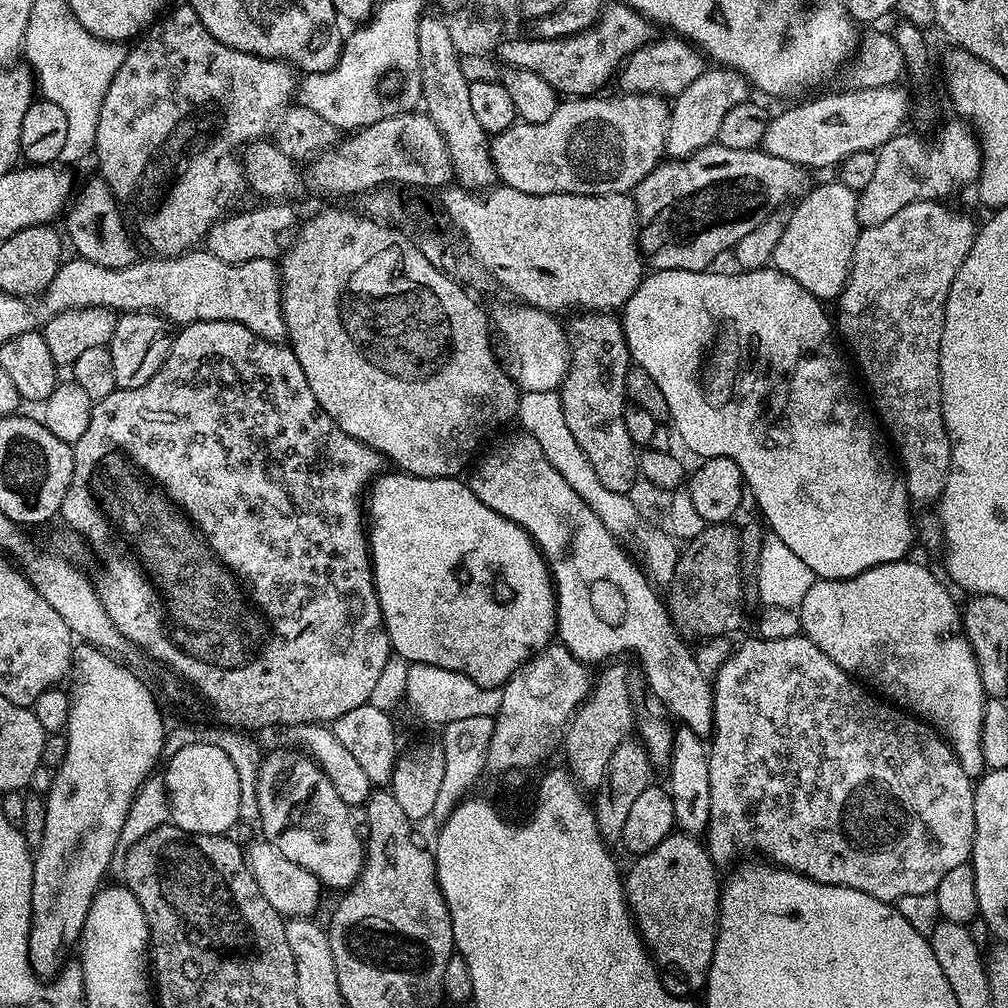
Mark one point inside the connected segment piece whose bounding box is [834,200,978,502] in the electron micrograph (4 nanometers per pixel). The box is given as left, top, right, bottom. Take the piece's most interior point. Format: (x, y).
(892, 307)

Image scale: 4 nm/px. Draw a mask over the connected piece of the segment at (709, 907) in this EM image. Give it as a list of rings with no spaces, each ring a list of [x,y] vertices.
[[[676,830],[667,836],[654,850],[637,855],[632,869],[627,869],[624,881],[624,896],[628,899],[628,909],[636,921],[636,929],[644,940],[649,956],[656,961],[661,973],[672,975],[671,983],[684,984],[683,991],[696,994],[703,989],[710,974],[710,962],[714,958],[714,946],[718,921],[720,919],[721,877],[716,877],[718,866],[712,860],[707,847],[697,837],[688,836]]]

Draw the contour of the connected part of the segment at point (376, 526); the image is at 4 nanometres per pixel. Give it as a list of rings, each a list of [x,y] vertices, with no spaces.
[[[399,470],[390,472],[377,475],[370,485],[366,496],[366,531],[372,554],[372,581],[376,583],[376,593],[382,610],[384,629],[388,631],[391,651],[395,655],[397,652],[408,664],[442,666],[446,670],[466,674],[466,678],[470,678],[478,686],[499,689],[526,661],[553,643],[556,631],[556,590],[544,555],[540,553],[526,529],[497,516],[494,510],[490,510],[490,506],[483,504],[473,494],[465,481],[463,484],[463,479],[450,476],[422,478],[409,476]]]

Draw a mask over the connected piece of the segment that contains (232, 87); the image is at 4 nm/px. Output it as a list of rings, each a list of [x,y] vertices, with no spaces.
[[[187,2],[177,3],[163,19],[153,23],[131,47],[125,51],[122,66],[118,66],[118,74],[114,74],[114,82],[110,82],[106,86],[106,98],[102,98],[102,110],[98,114],[98,126],[96,127],[94,161],[96,160],[97,166],[100,167],[99,179],[108,183],[114,198],[120,203],[121,209],[126,210],[127,219],[130,221],[135,235],[141,241],[144,239],[148,243],[148,248],[152,251],[149,253],[160,258],[181,256],[183,252],[195,249],[199,245],[196,243],[199,240],[201,243],[207,237],[208,231],[215,226],[217,220],[229,211],[228,203],[240,191],[245,191],[246,173],[238,156],[235,156],[232,151],[240,147],[243,149],[261,139],[267,133],[264,132],[267,128],[269,131],[270,125],[277,119],[278,114],[283,113],[284,109],[289,107],[297,89],[298,76],[292,65],[283,60],[267,60],[261,56],[239,52],[218,42],[218,38],[214,38],[214,34],[210,34],[210,30],[206,30],[206,26],[202,26],[198,14],[194,14],[194,10]]]

